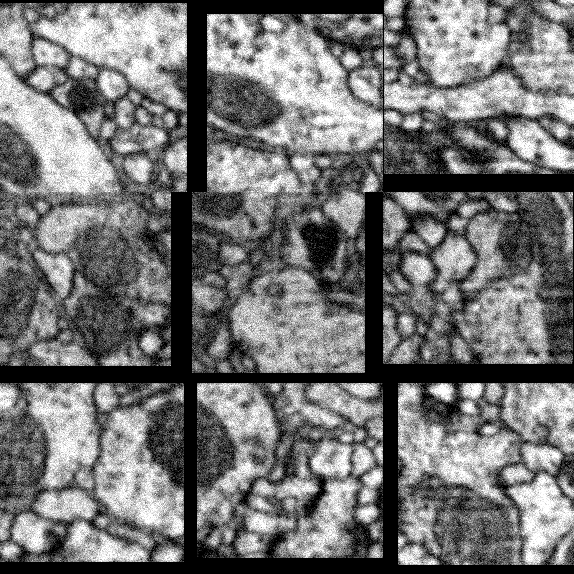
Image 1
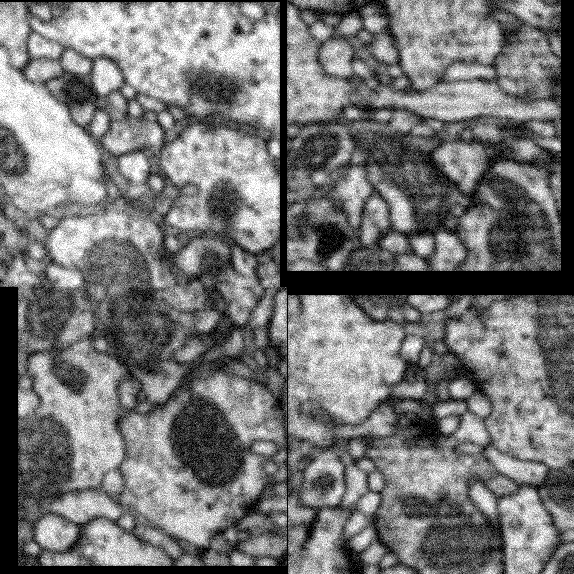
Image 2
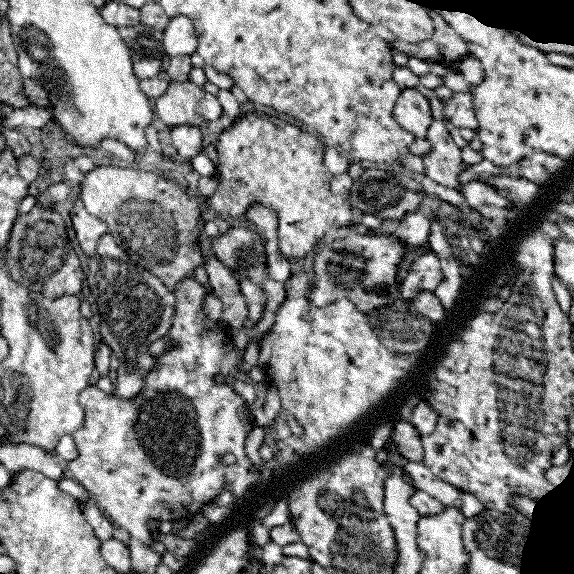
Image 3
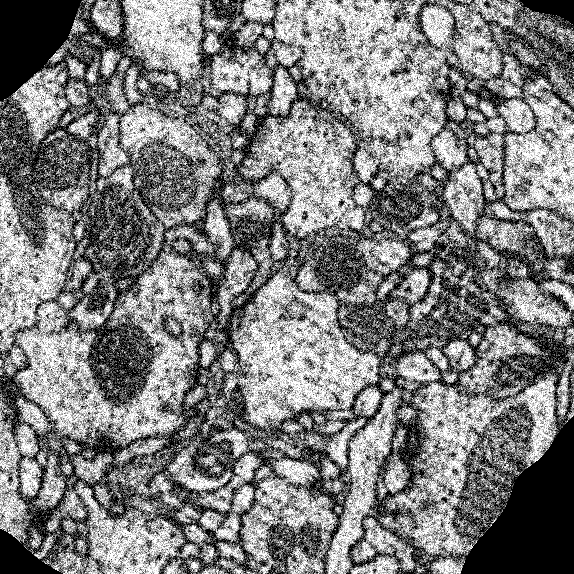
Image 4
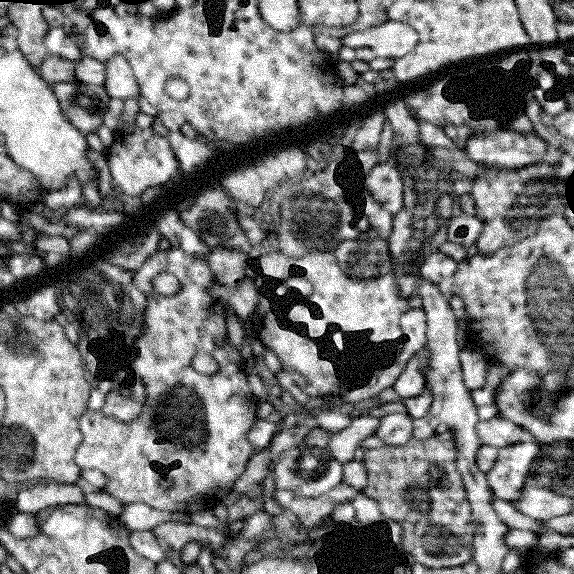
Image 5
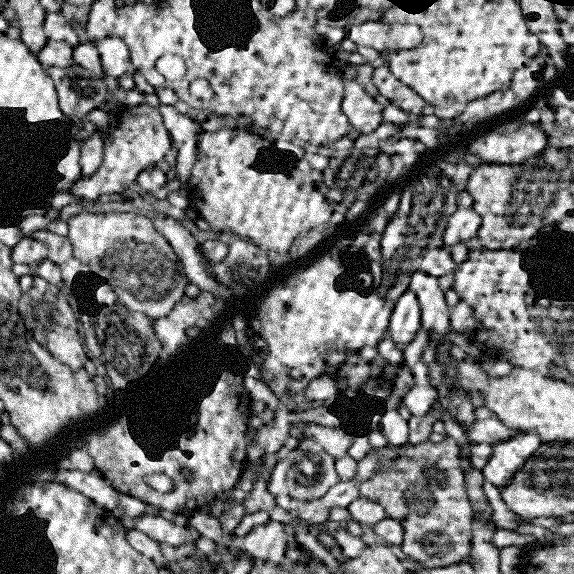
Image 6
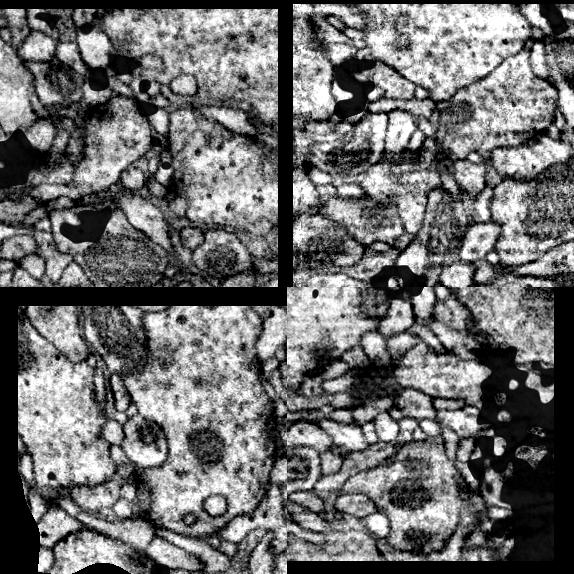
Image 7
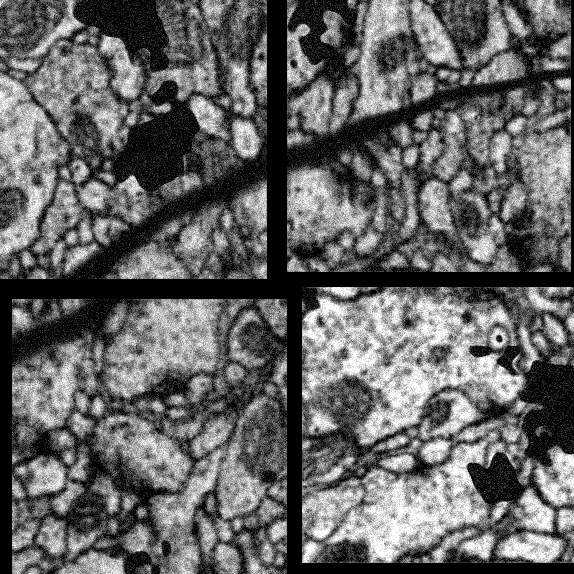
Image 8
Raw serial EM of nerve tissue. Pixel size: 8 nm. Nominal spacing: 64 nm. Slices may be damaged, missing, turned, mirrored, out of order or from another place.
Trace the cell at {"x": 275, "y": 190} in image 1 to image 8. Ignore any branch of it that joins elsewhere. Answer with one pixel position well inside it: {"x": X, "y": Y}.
{"x": 173, "y": 328}

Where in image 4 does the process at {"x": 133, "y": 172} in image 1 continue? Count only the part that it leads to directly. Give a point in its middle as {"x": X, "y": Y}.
{"x": 233, "y": 108}

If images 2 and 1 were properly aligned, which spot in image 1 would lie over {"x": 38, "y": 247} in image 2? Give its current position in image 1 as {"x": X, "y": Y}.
{"x": 25, "y": 229}

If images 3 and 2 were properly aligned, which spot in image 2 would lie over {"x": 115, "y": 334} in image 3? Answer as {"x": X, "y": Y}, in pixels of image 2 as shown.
{"x": 131, "y": 359}

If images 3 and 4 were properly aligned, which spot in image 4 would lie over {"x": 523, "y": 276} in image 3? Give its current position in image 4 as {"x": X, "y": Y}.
{"x": 532, "y": 379}

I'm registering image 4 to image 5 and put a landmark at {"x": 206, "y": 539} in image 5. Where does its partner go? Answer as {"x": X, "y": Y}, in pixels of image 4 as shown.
{"x": 80, "y": 470}

